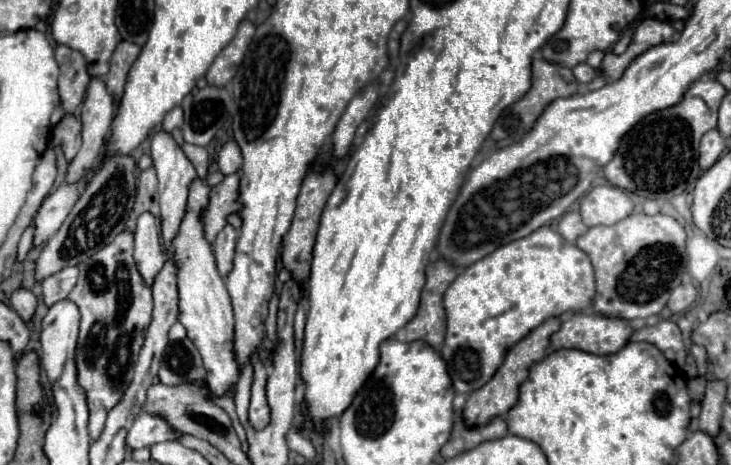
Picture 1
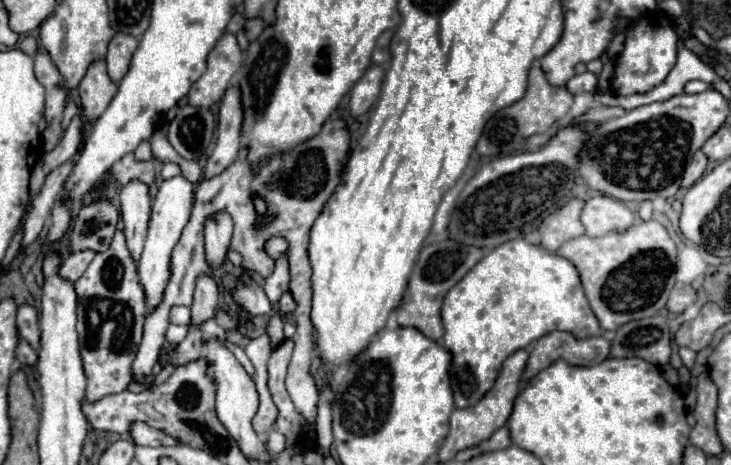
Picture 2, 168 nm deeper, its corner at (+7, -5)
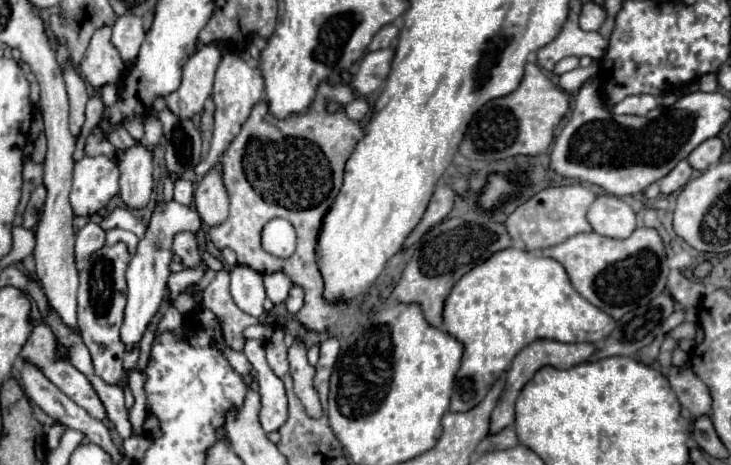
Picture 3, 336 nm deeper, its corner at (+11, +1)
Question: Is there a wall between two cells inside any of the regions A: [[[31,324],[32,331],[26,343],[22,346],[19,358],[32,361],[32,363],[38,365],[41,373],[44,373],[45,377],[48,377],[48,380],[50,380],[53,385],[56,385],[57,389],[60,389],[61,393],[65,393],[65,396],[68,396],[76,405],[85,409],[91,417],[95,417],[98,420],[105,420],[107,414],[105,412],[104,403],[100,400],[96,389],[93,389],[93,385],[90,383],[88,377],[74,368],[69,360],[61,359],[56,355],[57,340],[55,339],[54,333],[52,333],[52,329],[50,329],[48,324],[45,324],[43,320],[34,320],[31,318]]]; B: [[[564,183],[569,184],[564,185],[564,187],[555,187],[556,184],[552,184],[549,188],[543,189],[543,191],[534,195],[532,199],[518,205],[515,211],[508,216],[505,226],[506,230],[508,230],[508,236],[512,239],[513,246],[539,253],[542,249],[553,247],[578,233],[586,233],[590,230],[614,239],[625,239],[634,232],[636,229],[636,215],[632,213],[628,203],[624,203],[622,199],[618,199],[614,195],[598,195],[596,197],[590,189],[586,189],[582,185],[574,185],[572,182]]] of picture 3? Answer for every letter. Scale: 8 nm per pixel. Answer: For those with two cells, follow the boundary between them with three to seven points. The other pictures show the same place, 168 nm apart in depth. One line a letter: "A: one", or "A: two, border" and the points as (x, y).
A: one
B: two, border (596, 197), (590, 203), (585, 213), (585, 218), (592, 229)

